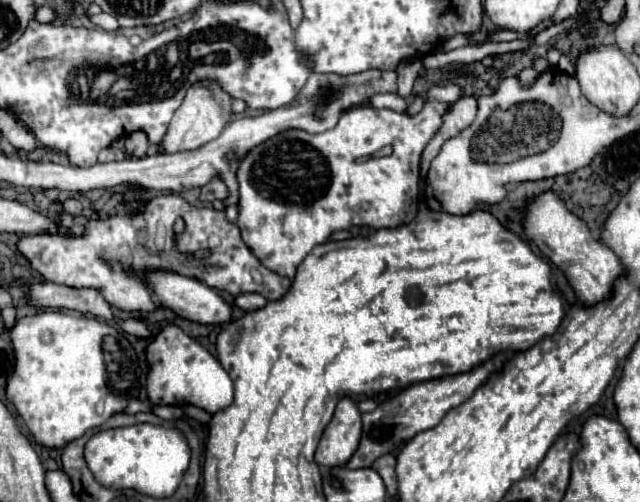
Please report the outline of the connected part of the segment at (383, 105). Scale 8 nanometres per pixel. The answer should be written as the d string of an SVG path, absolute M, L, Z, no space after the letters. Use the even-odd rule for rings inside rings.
M380 93L380 95L374 95L370 99L370 105L376 107L376 109L390 109L390 111L404 113L406 107L408 107L408 101L404 101L396 93Z

